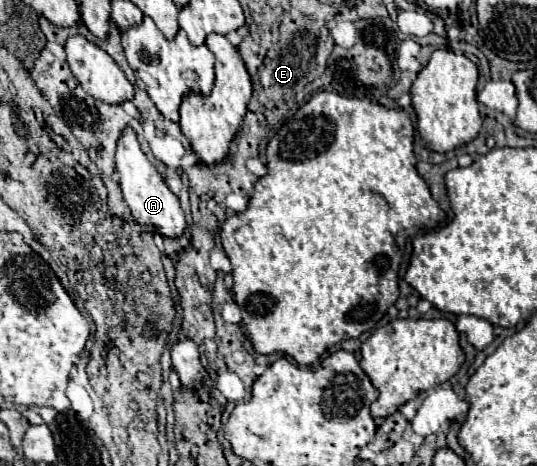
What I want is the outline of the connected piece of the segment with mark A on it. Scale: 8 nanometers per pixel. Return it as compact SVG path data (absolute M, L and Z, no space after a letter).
M125 129L123 137L117 143L117 173L119 173L119 185L123 189L123 197L133 213L133 219L141 227L147 227L151 233L159 233L163 237L183 235L183 229L187 223L185 223L179 199L169 191L163 177L151 165L147 155L141 151L133 129Z

